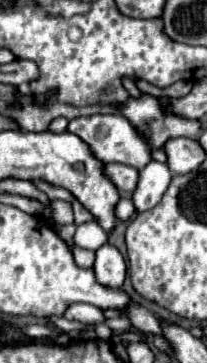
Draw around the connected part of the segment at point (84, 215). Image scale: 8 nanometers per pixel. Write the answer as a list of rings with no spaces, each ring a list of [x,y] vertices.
[[[73,201],[73,211],[75,211],[75,225],[81,225],[85,221],[95,221],[95,217],[79,201]]]

